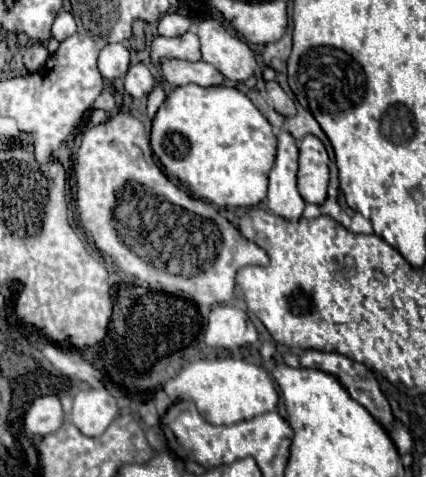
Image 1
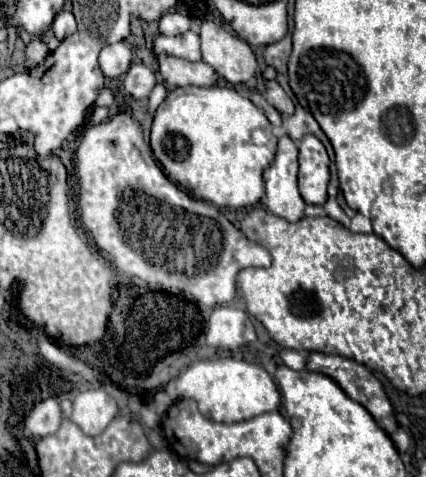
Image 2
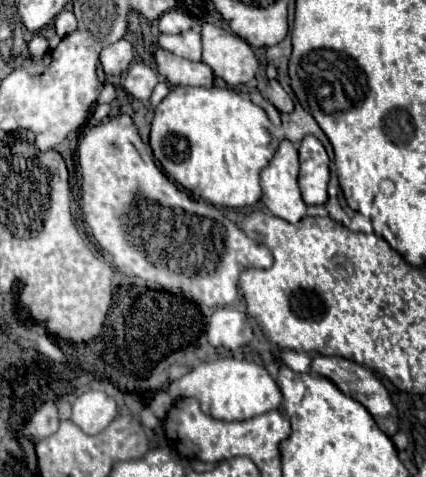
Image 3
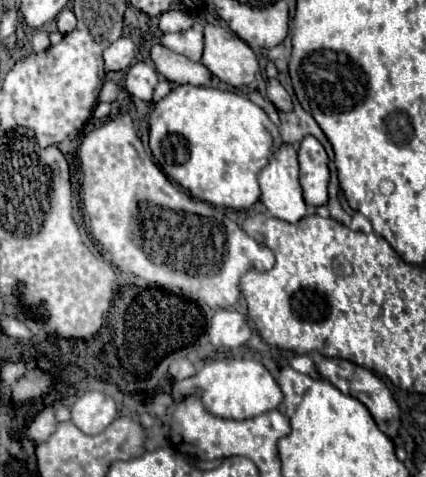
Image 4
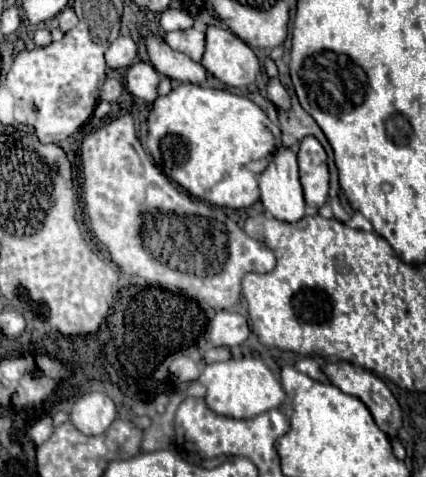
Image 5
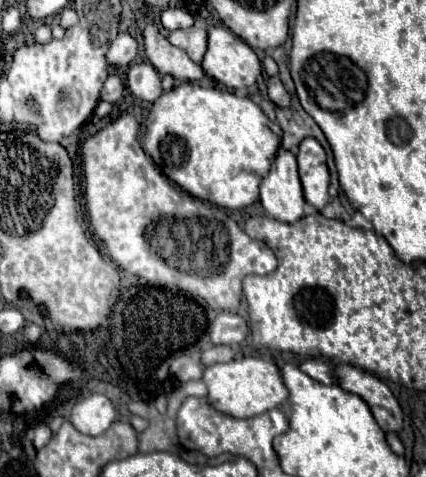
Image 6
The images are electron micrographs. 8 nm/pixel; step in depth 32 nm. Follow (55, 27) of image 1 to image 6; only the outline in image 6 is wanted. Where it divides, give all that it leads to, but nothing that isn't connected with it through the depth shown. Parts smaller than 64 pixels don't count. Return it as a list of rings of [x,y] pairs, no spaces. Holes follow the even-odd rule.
[[[64,8],[62,14],[60,14],[60,26],[62,26],[64,30],[68,30],[68,28],[72,28],[72,26],[76,26],[76,24],[78,24],[78,14],[76,14],[72,8]]]

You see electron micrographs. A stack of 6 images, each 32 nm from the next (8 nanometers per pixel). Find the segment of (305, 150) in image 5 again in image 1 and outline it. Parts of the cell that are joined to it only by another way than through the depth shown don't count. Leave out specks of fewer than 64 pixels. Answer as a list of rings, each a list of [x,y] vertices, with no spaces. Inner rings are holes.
[[[304,136],[298,143],[298,192],[310,204],[326,200],[330,159],[324,144],[316,136]]]

